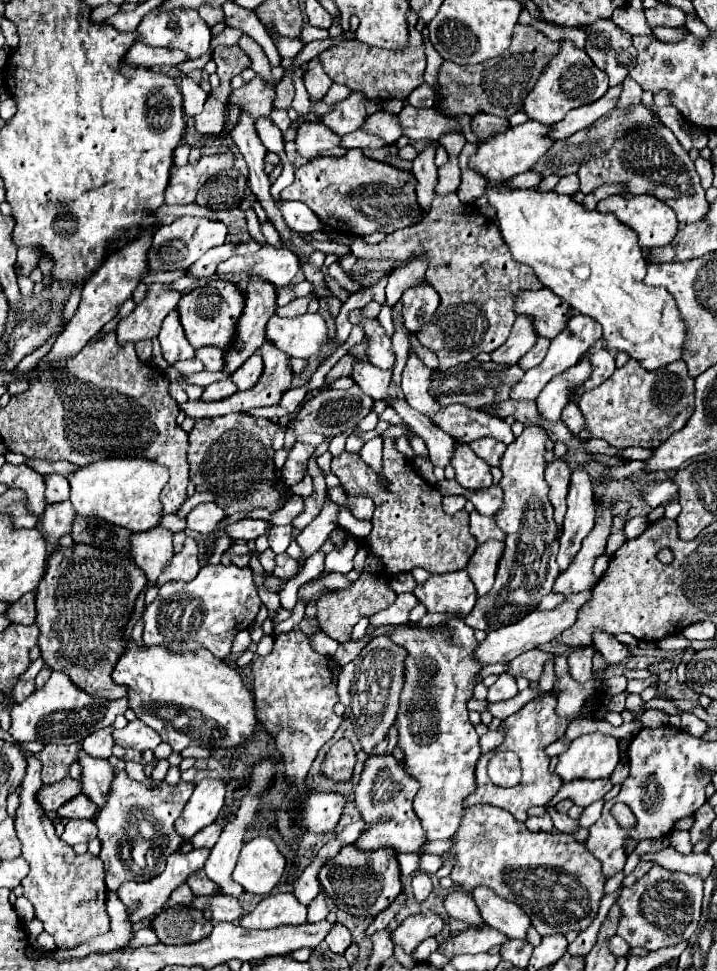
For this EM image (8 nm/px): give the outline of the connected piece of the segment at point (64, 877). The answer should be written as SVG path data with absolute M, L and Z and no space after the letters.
M31 755L27 757L27 771L19 787L21 803L15 813L15 829L23 845L23 859L31 867L29 875L21 881L23 897L33 903L35 917L55 939L55 945L73 949L83 941L109 931L109 915L105 911L105 869L99 857L93 857L91 853L77 855L73 847L55 835L51 819L37 801L41 785L41 761Z

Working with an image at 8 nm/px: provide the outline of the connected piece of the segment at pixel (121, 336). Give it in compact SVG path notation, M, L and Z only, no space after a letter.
M147 285L145 299L135 307L135 311L127 317L123 317L117 325L117 341L141 341L141 339L153 339L157 337L163 319L177 307L177 301L181 299L181 293L171 289L169 285Z

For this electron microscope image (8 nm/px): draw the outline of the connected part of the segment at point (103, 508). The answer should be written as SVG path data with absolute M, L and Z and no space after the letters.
M113 457L89 463L69 477L71 503L75 513L83 517L99 517L113 525L121 525L133 533L153 529L161 519L159 493L169 481L167 467L145 457Z

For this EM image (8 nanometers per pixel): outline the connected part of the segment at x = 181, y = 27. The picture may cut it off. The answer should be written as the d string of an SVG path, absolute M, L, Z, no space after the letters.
M153 9L149 11L139 27L137 27L137 35L145 45L151 47L173 47L173 49L181 49L185 51L191 59L201 57L207 49L209 49L209 41L211 41L211 33L209 33L209 25L199 17L197 9L171 9L171 11L159 11Z

